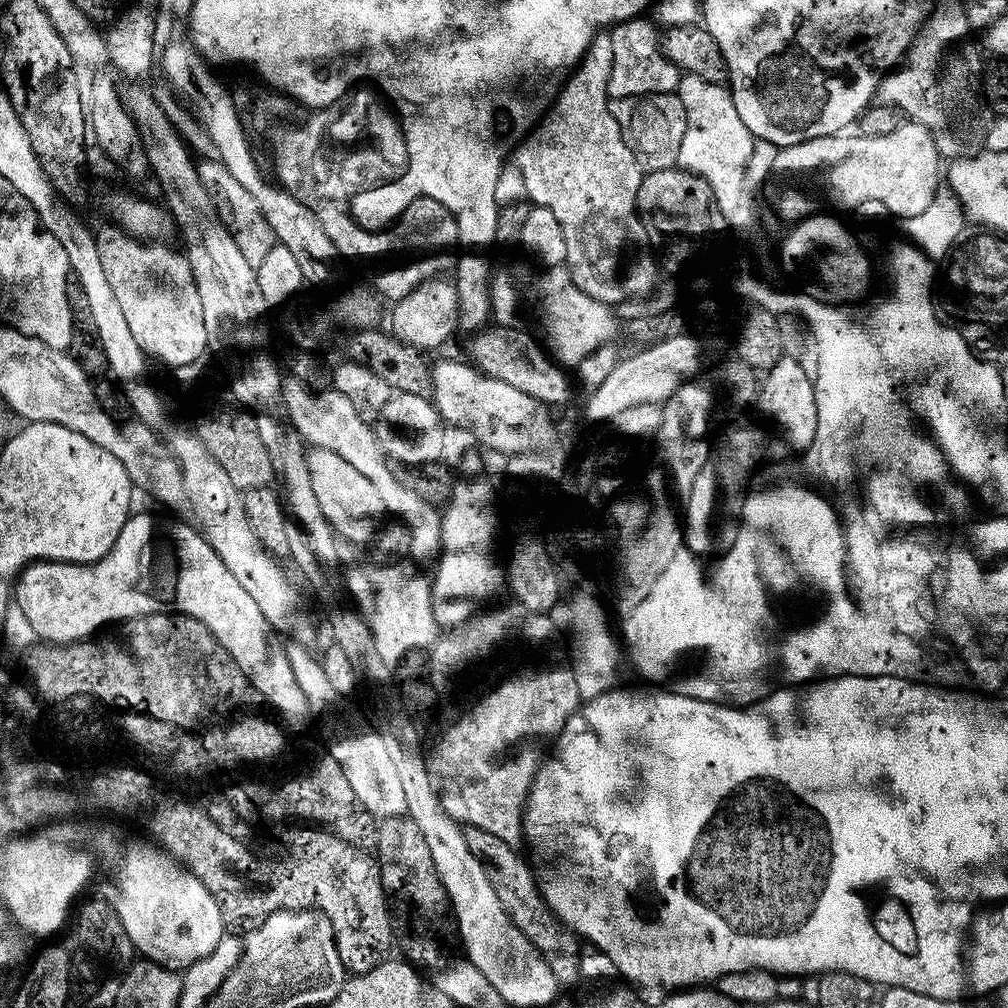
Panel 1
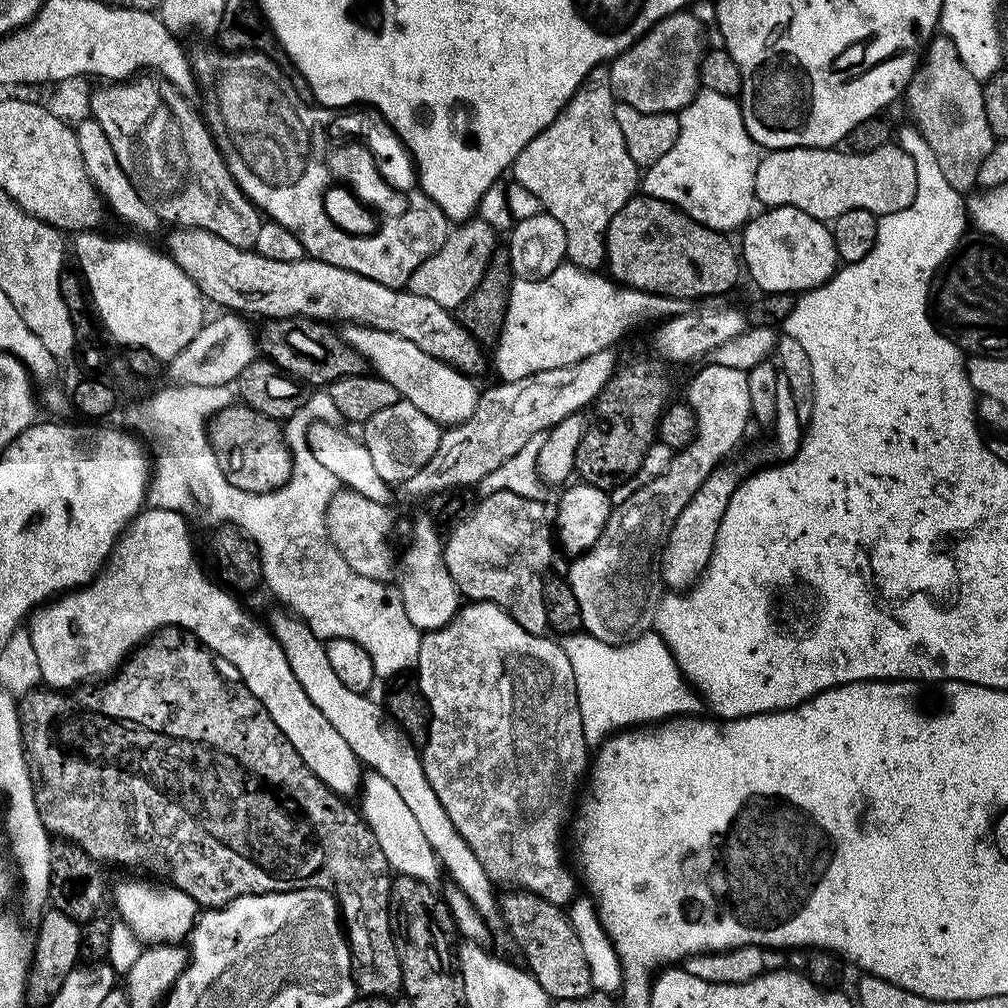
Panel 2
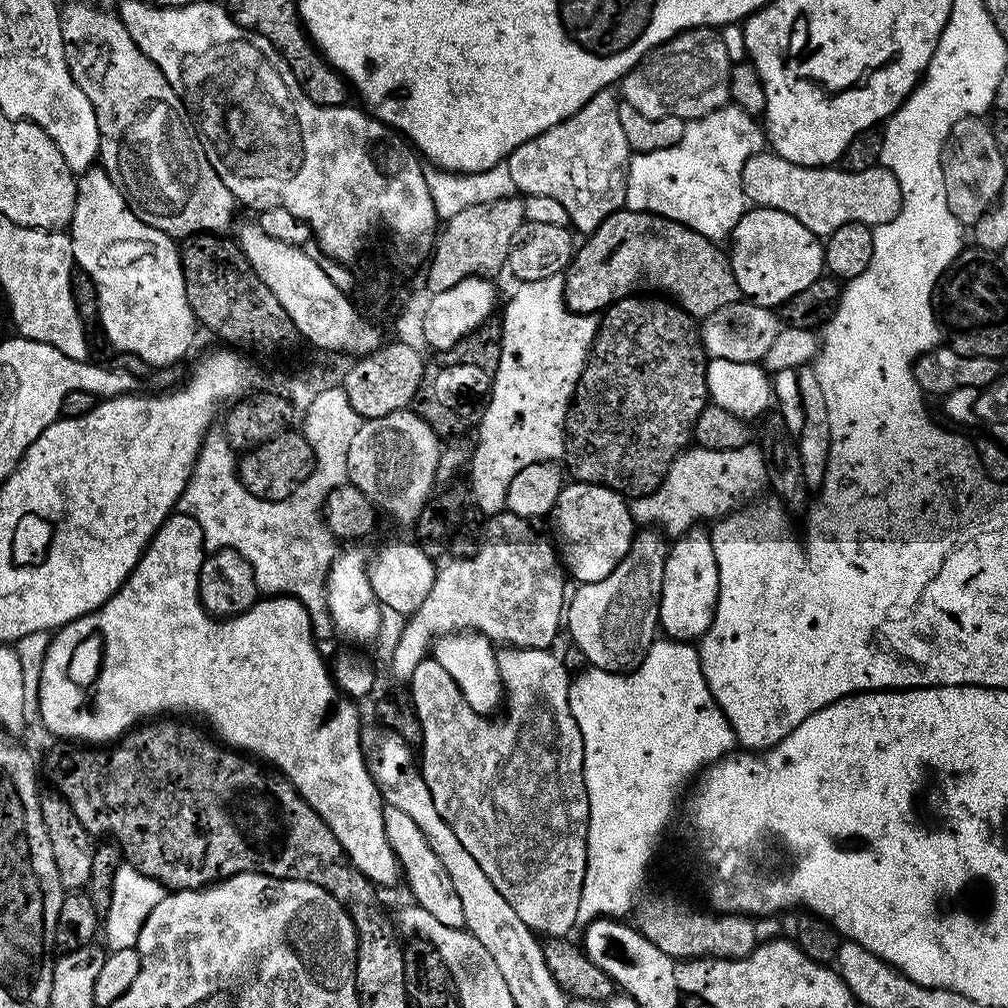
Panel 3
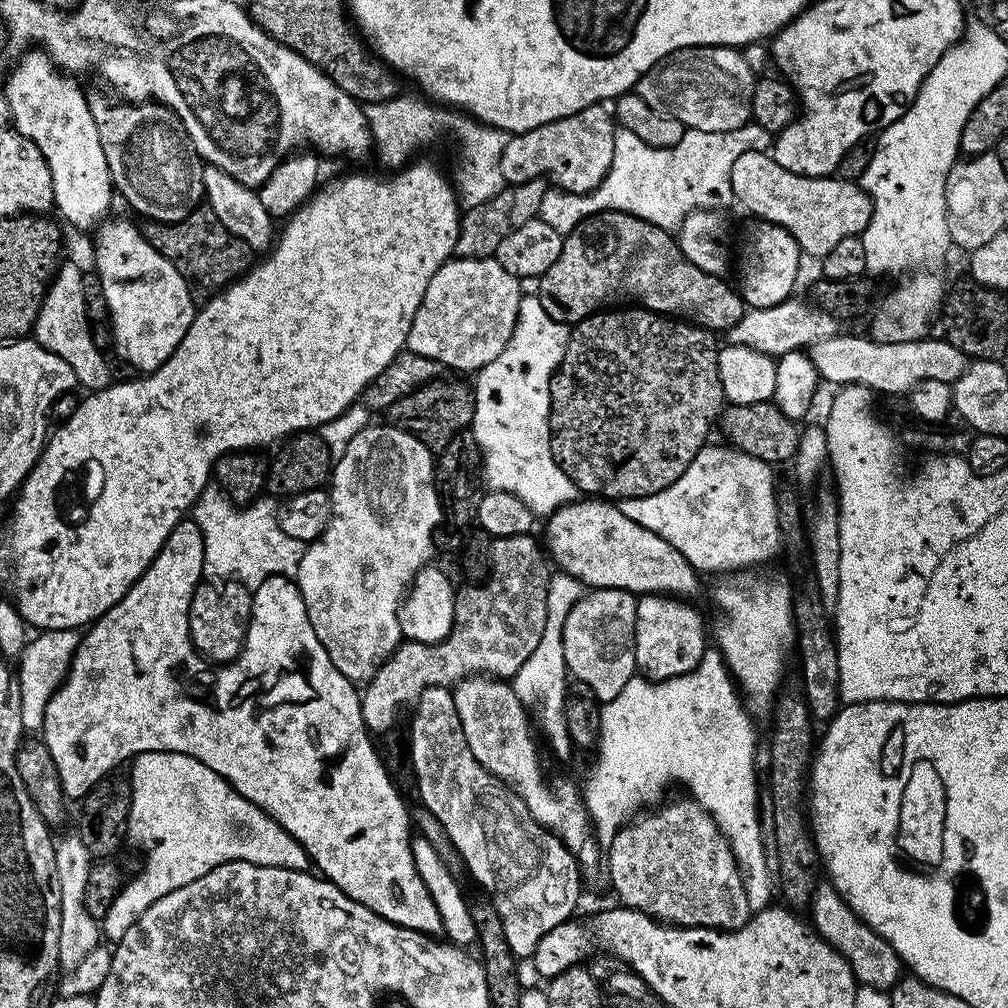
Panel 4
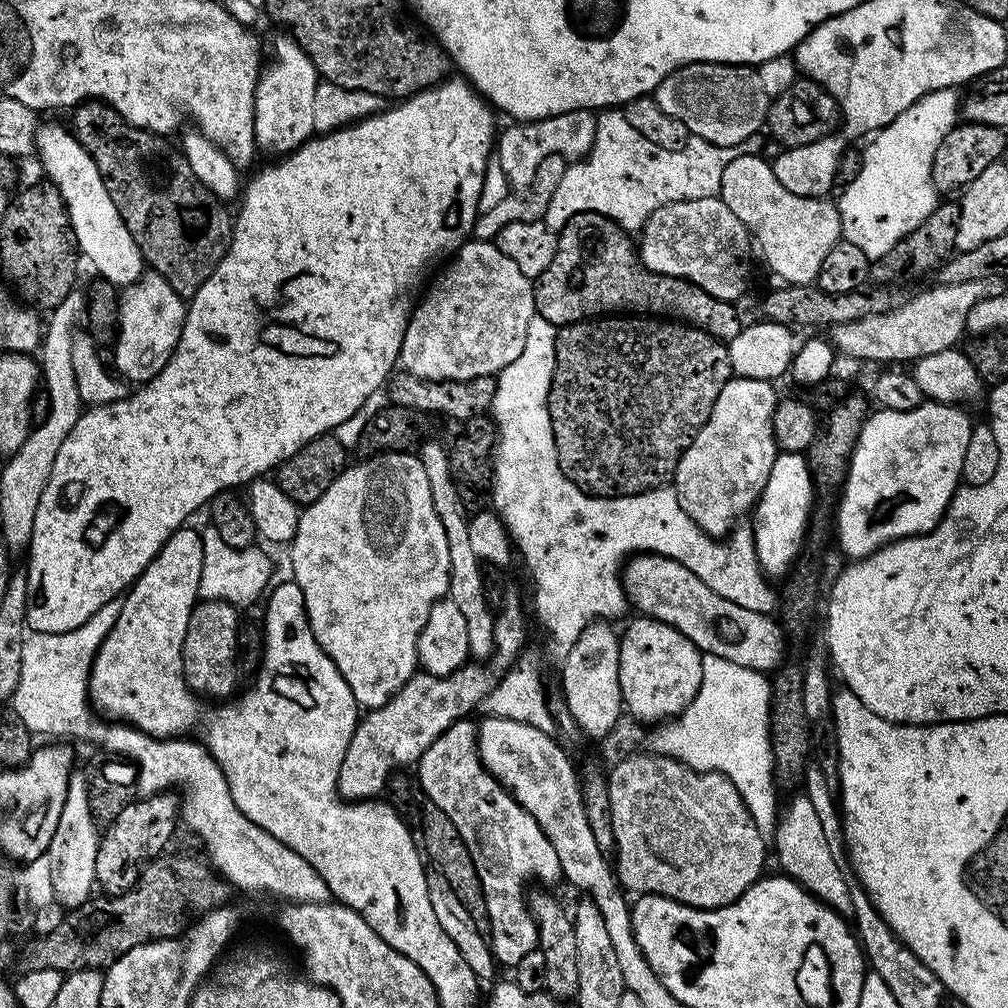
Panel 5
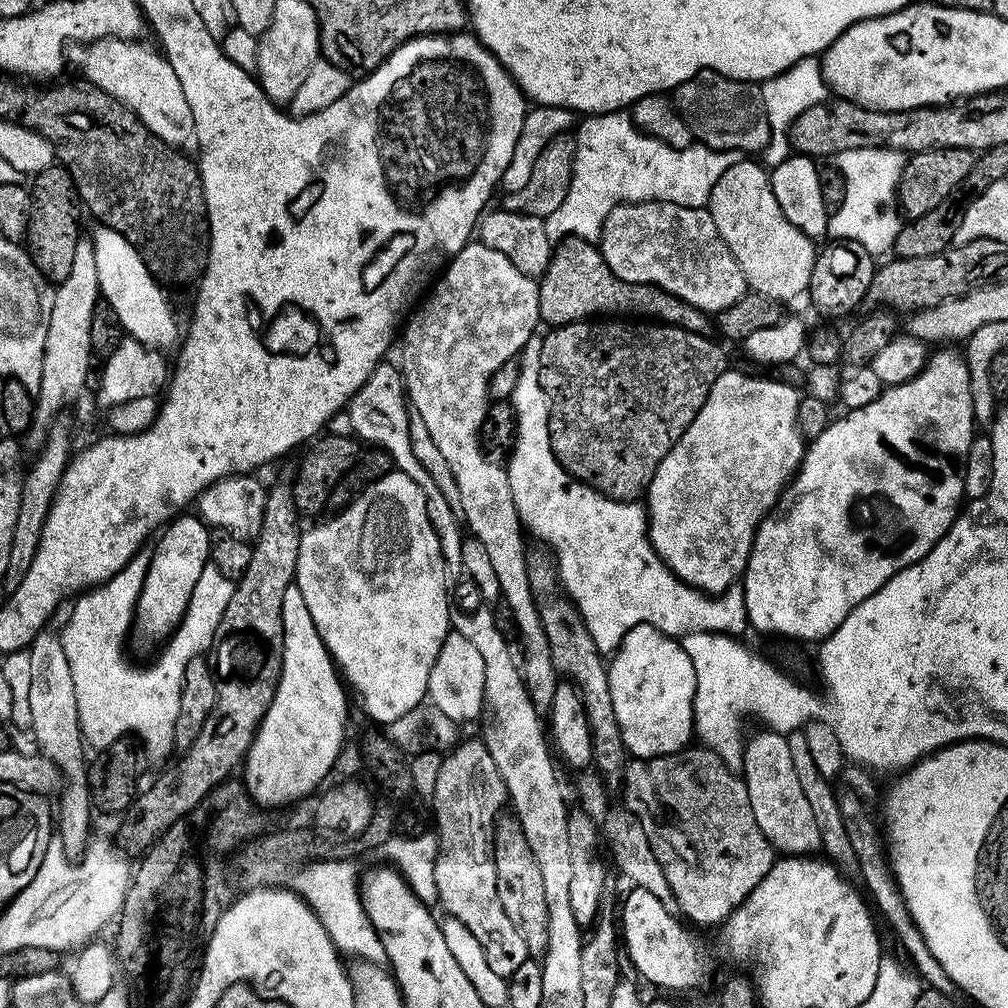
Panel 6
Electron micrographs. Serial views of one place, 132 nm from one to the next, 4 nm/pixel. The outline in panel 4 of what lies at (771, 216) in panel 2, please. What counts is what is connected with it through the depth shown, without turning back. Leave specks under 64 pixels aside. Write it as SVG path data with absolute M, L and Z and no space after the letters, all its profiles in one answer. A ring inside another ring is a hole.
M760 222L740 248L740 284L738 291L748 308L778 306L793 295L796 275L800 272L802 253L798 242L777 224Z

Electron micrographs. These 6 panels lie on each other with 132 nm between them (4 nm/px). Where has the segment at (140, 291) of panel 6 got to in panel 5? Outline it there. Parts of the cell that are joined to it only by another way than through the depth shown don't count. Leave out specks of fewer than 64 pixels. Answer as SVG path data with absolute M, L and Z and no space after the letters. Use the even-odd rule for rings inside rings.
M41 123L36 131L34 152L44 163L43 175L58 186L66 202L83 259L87 263L89 260L100 271L97 273L111 284L135 284L145 271L144 259L134 238L130 238L130 230L126 230L126 222L122 222L122 214L118 214L118 206L114 206L110 194L106 194L106 182L102 182L102 174L94 158L80 145L75 132L65 125L63 128L60 124Z

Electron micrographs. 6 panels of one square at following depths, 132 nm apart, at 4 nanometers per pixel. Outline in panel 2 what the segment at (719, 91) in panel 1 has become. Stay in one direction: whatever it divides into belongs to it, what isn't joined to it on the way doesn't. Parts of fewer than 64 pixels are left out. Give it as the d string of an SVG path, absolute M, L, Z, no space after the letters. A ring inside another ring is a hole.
M700 90L678 115L680 117L678 139L674 142L674 146L670 146L668 153L658 158L658 162L647 165L645 172L648 173L645 176L643 173L642 176L643 195L676 205L690 218L716 232L732 234L735 228L736 231L743 229L754 215L752 207L757 207L758 204L754 178L758 174L762 149L754 142L754 138L750 138L739 103L726 94Z

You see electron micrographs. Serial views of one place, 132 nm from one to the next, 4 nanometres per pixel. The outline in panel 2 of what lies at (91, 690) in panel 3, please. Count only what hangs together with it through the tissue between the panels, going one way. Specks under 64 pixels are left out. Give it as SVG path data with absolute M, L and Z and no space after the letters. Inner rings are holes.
M149 507L124 529L106 567L95 579L31 613L30 631L34 650L38 653L41 681L54 690L72 690L83 685L80 683L91 676L103 677L119 669L141 641L165 626L194 630L196 639L235 669L254 698L266 706L278 730L286 734L290 746L302 754L302 762L314 770L316 777L339 796L355 797L362 784L362 765L354 750L350 750L350 746L346 746L346 738L342 738L342 734L338 734L338 730L322 718L322 710L306 698L306 690L298 686L298 678L294 678L290 662L286 662L286 654L271 631L265 625L263 628L250 613L244 612L243 606L226 589L212 584L211 578L200 569L196 548L192 545L192 532L184 520L187 519L174 510Z

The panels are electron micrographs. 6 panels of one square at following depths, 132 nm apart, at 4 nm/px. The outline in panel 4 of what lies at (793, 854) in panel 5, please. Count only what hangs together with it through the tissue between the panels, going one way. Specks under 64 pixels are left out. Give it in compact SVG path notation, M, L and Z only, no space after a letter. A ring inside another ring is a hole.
M831 882L823 883L817 883L812 890L811 927L827 944L834 946L834 950L838 950L842 958L846 958L846 962L852 967L852 973L863 987L891 990L902 976L900 956L890 946L890 942L886 942L886 938L870 930L870 926L866 926L862 918L858 918L858 914L850 910L850 906Z

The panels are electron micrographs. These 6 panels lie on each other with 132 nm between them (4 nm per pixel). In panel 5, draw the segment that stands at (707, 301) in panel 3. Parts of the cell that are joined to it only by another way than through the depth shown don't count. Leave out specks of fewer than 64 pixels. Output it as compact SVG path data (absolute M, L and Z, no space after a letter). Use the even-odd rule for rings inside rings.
M597 212L574 214L562 226L556 237L554 259L550 266L535 277L536 314L546 318L546 322L557 326L576 324L579 320L599 318L605 314L643 314L653 318L665 316L677 322L691 324L692 327L710 334L715 340L729 341L738 338L742 321L737 305L731 300L714 298L702 290L702 286L694 286L694 282L683 280L677 276L667 276L651 272L640 261L640 253L633 237L615 224L609 216Z

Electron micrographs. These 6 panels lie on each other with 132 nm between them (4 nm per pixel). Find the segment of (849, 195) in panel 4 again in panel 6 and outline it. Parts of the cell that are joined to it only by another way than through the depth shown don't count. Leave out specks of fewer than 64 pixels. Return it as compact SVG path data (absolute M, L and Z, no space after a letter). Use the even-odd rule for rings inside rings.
M746 158L730 166L730 170L718 178L706 207L753 293L760 293L773 302L803 297L814 270L817 245L812 245L815 244L813 237L787 220L771 189L764 164L752 160L755 159Z

